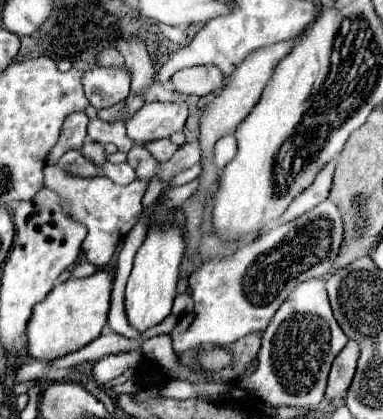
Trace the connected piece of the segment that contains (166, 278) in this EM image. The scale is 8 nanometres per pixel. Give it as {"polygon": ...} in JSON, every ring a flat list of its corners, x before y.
{"polygon":[[161,223,147,231,145,241,135,255,133,271,125,287,127,321,137,331,147,331,149,327,161,323,171,313,175,287,179,281,179,263,181,263,183,253,185,253,185,245,183,245,183,237,179,229,169,227,167,223]]}

